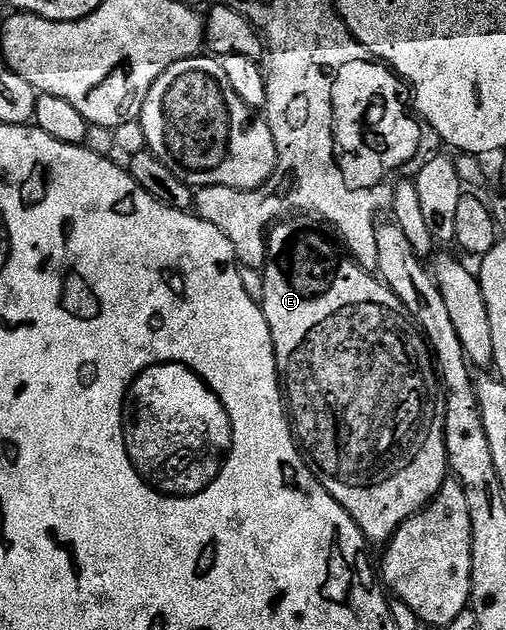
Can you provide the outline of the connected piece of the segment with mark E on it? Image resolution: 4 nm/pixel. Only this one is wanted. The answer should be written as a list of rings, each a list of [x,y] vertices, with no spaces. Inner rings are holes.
[[[287,217],[270,228],[266,241],[266,265],[261,270],[264,297],[260,306],[268,321],[268,329],[272,333],[274,355],[282,355],[278,374],[284,377],[284,399],[288,404],[288,415],[305,458],[312,464],[314,474],[324,485],[331,500],[346,512],[350,520],[356,521],[357,527],[362,530],[363,540],[370,542],[371,539],[374,543],[385,545],[394,536],[396,529],[404,525],[404,521],[423,511],[436,498],[438,490],[448,478],[446,400],[440,376],[436,370],[434,352],[431,351],[425,335],[422,334],[422,328],[410,316],[400,297],[396,297],[396,293],[388,290],[386,284],[371,274],[367,268],[362,267],[355,259],[351,259],[333,238],[330,240],[328,236],[321,235],[317,226],[319,227],[319,224],[310,217]]]

